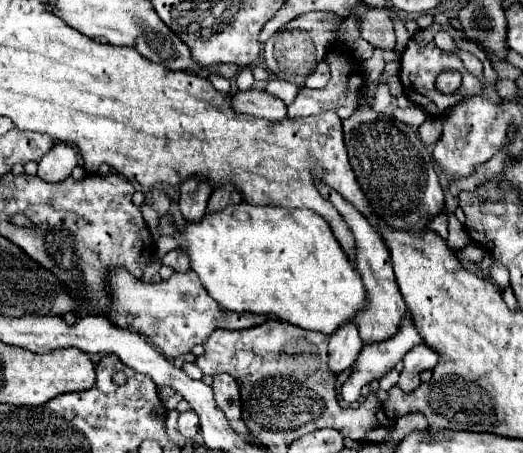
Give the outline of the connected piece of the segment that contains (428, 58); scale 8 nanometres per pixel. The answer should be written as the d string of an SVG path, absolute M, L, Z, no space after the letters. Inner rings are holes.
M432 25L432 27L426 27L426 29L416 31L416 33L412 35L412 39L408 41L404 53L402 53L400 81L402 81L402 87L404 87L406 95L410 97L410 101L416 103L416 105L420 105L420 107L424 107L424 109L426 109L428 113L432 113L432 115L442 115L448 107L452 107L454 103L460 103L466 95L486 95L488 99L494 99L494 103L498 103L498 93L494 91L494 81L496 81L498 77L496 77L496 73L492 71L490 61L488 61L484 49L478 47L478 45L474 45L474 43L468 43L468 41L460 39L460 35L458 35L452 27L448 27L448 31L450 31L452 37L454 37L454 43L456 43L458 51L470 51L470 53L474 53L474 55L482 61L486 83L480 81L480 79L478 79L476 75L472 75L470 71L466 71L466 67L464 67L464 63L462 63L462 59L458 57L456 51L442 51L442 49L436 47L436 43L434 43L434 33L436 33L436 31L438 31L438 25ZM446 69L458 71L458 73L462 75L462 85L460 85L460 89L454 91L454 93L440 93L440 91L436 89L436 77L438 77L442 71L446 71Z

